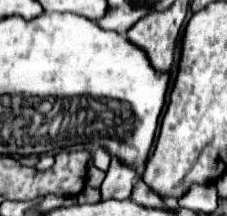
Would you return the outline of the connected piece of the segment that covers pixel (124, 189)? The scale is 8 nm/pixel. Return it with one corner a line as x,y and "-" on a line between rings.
116,158
112,160
110,164
110,170
100,186
100,194
102,194
102,200
110,200
110,198
116,198
116,200
124,200
130,196
132,192
132,182
134,182
134,176
136,176
136,170
128,168
128,166
122,166

